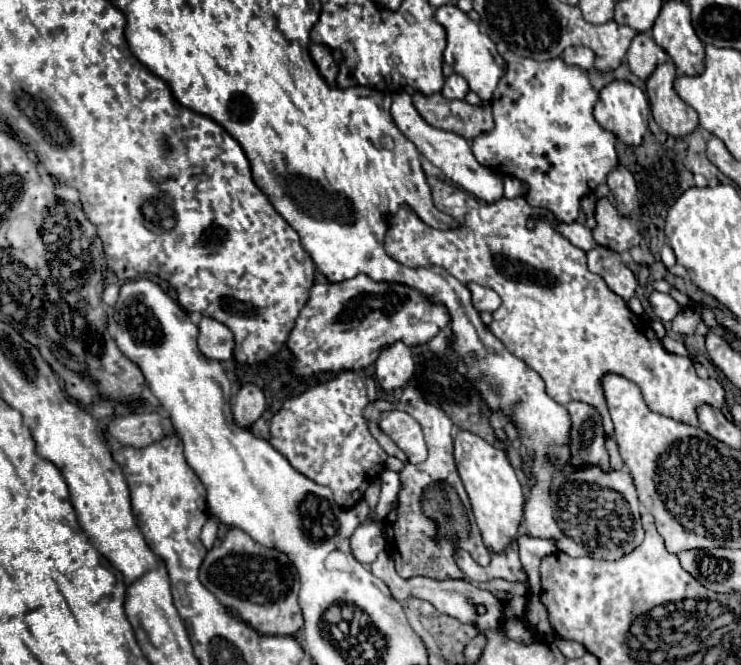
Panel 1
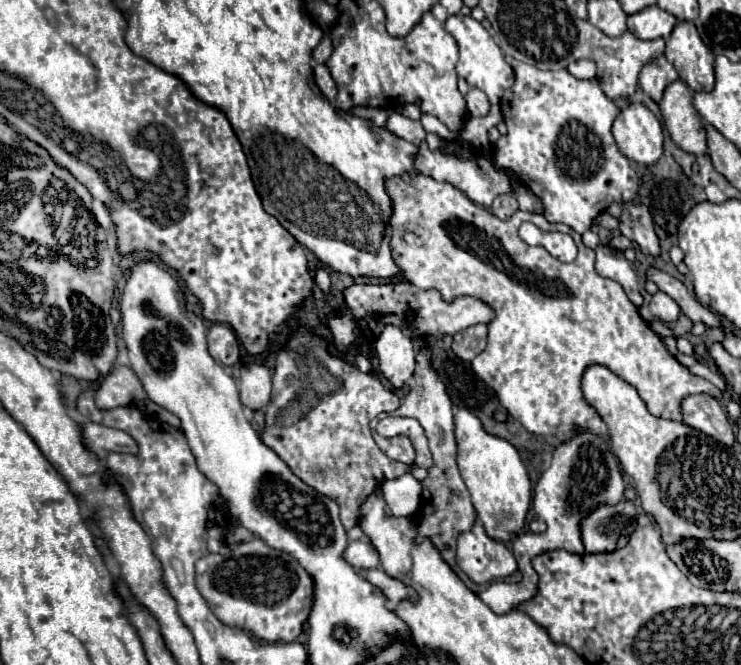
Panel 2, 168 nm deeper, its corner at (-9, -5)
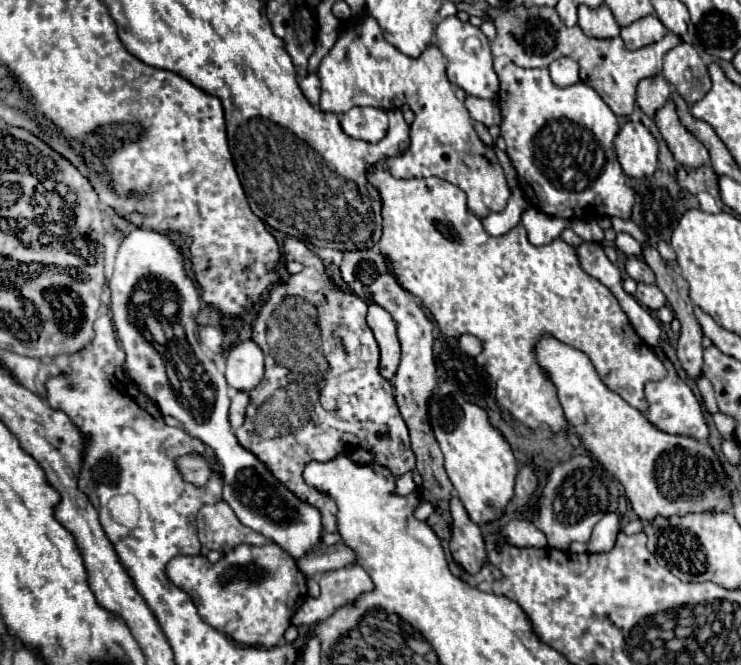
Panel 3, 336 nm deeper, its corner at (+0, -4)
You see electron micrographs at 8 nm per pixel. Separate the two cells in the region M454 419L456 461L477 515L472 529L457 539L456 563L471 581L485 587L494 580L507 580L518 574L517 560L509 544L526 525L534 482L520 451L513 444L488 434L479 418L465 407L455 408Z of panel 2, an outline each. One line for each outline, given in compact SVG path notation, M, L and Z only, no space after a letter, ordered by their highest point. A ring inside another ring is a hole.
M465 407L455 408L456 461L470 492L476 515L485 533L497 542L511 544L523 532L527 512L532 507L533 484L520 451L506 439L488 434L481 421Z
M478 518L469 532L459 535L456 545L456 563L471 581L481 587L518 574L511 546L489 537Z

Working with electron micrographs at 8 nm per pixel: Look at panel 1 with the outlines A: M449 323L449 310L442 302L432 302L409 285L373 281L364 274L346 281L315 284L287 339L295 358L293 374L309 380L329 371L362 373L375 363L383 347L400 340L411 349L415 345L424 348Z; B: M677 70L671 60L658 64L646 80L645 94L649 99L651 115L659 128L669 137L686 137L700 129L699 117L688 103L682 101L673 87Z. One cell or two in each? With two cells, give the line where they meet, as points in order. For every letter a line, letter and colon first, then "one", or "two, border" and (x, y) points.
A: one
B: one

